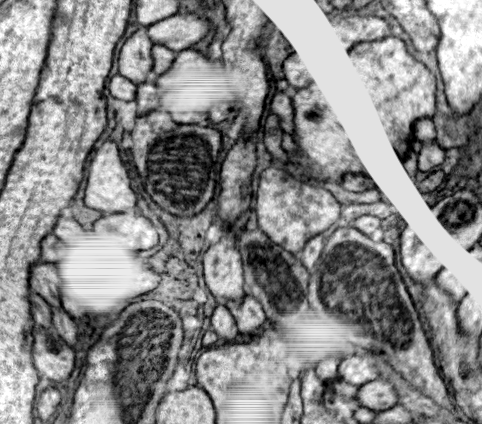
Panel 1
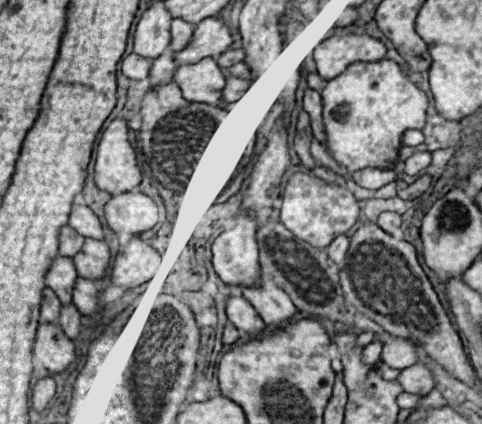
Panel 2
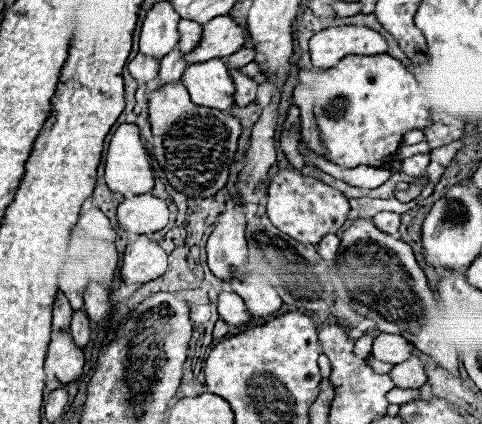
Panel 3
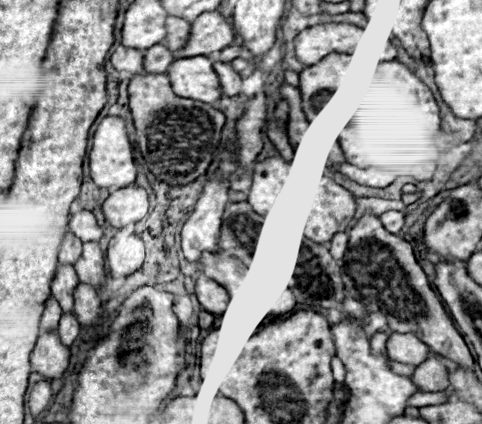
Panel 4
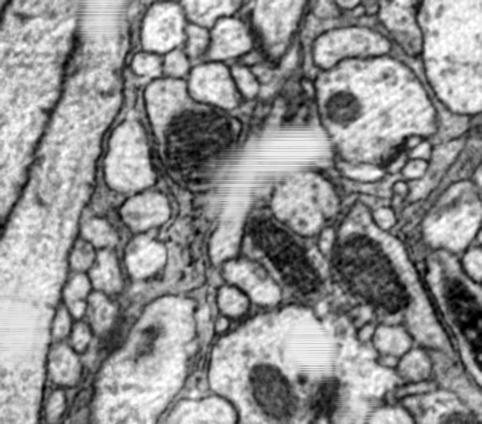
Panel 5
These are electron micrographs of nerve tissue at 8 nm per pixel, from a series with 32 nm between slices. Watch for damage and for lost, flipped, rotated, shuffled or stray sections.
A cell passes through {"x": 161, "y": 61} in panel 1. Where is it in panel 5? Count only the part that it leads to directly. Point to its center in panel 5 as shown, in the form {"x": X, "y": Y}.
{"x": 198, "y": 39}

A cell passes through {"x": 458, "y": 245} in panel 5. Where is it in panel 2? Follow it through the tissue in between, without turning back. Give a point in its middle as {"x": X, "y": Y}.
{"x": 452, "y": 236}

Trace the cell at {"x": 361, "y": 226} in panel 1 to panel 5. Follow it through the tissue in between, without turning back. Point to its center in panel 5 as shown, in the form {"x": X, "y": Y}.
{"x": 385, "y": 217}

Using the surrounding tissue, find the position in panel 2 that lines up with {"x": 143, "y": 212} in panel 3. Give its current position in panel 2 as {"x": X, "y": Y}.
{"x": 133, "y": 208}

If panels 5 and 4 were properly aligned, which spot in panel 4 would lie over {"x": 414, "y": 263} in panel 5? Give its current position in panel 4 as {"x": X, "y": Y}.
{"x": 421, "y": 266}

